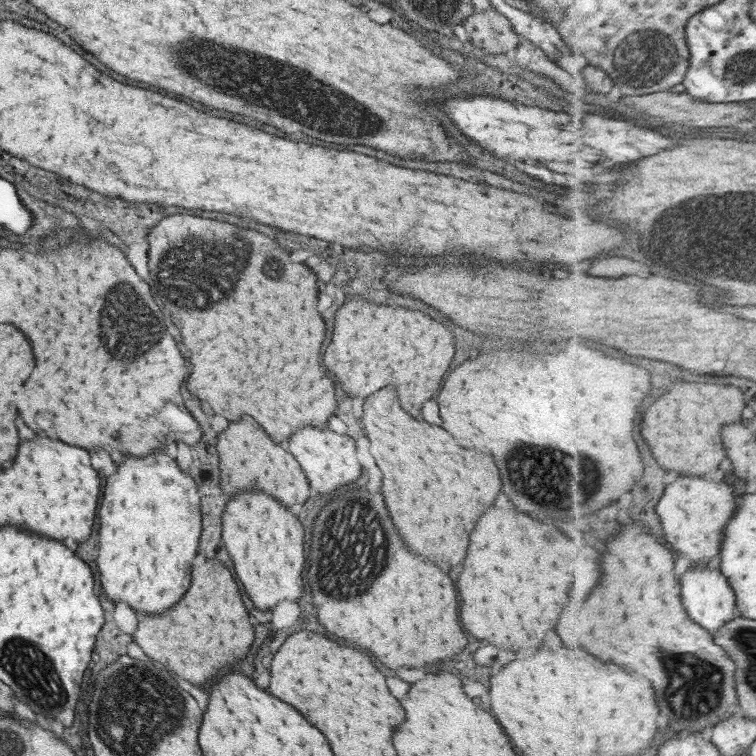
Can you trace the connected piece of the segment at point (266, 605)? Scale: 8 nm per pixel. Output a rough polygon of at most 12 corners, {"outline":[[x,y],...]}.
{"outline":[[262,490],[222,513],[223,543],[260,610],[304,596],[300,524]]}

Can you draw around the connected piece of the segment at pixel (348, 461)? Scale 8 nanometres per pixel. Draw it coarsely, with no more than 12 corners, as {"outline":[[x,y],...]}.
{"outline":[[300,428],[288,442],[312,496],[360,478],[356,442]]}

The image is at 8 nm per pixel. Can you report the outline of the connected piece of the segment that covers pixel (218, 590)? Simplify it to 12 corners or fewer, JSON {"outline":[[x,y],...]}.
{"outline":[[192,568],[134,640],[192,684],[246,660],[254,628],[230,569]]}

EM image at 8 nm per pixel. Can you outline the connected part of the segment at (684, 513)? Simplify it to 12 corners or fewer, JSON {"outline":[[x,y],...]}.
{"outline":[[680,476],[657,506],[691,566],[719,562],[734,488]]}

